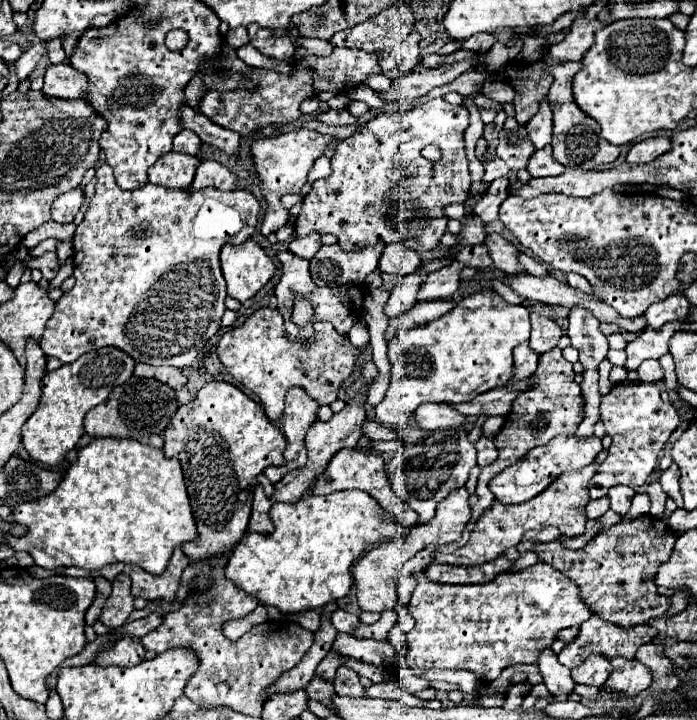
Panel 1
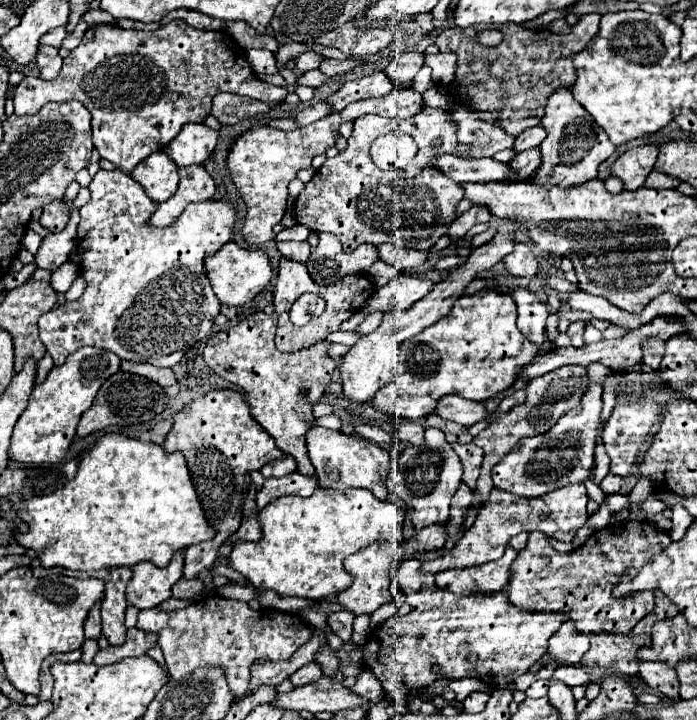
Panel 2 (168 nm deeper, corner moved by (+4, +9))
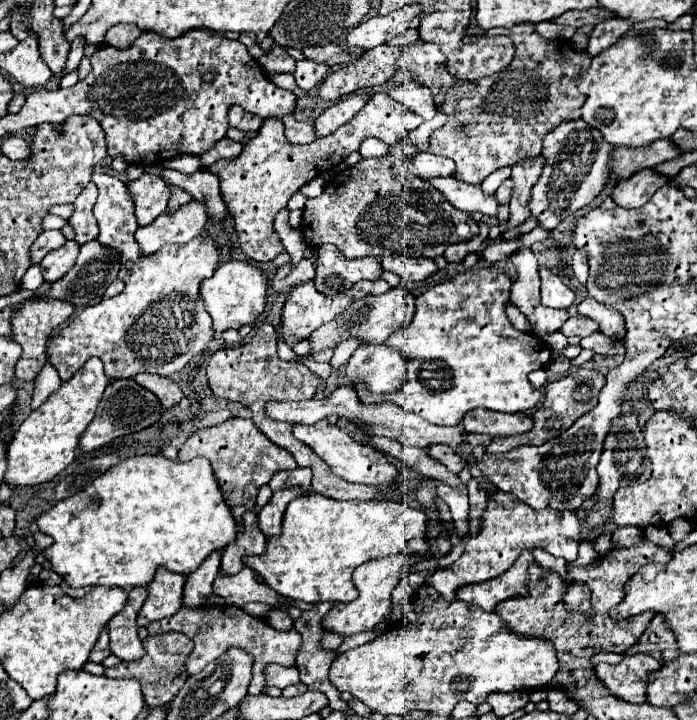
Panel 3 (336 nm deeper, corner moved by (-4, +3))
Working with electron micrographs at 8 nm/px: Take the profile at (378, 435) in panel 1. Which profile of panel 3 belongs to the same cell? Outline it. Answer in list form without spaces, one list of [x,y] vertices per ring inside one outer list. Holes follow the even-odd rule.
[[[431,445],[429,447],[429,457],[443,463],[453,473],[459,473],[461,467],[467,465],[467,461],[461,455],[457,455],[453,449],[449,449],[447,445]]]

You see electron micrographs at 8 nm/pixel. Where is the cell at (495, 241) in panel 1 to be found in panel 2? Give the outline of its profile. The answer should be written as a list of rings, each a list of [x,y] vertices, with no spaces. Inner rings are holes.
[[[517,243],[513,253],[507,255],[503,259],[507,271],[515,277],[527,277],[527,279],[533,279],[535,275],[539,275],[539,261],[537,257],[531,253],[529,245],[525,243]]]

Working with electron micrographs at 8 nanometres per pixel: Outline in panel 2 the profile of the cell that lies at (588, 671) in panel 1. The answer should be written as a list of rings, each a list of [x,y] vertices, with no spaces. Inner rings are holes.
[[[563,665],[563,667],[555,669],[551,679],[559,679],[567,687],[577,687],[577,685],[583,685],[589,681],[589,673],[585,671],[583,665]]]

